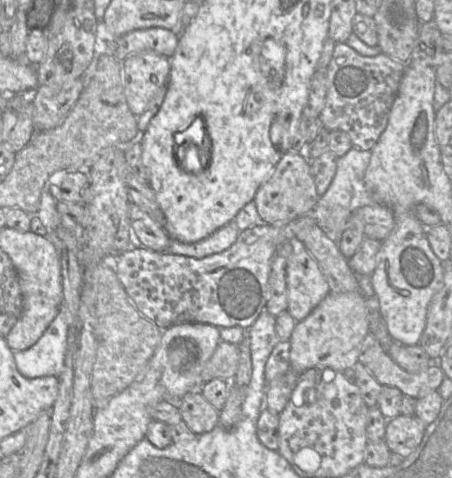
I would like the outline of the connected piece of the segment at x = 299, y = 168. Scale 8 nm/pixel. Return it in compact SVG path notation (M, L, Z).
M287 152L279 160L271 176L259 187L253 202L265 224L280 224L312 214L318 200L309 158L299 152Z

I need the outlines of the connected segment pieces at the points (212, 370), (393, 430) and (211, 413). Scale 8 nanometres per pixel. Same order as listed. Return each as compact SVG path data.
M221 340L201 372L202 385L212 379L232 380L238 363L238 346Z
M400 414L387 421L385 442L391 452L406 458L422 442L425 429L426 425L416 415Z
M200 390L186 393L175 403L182 420L196 435L210 432L219 425L219 411L202 396Z

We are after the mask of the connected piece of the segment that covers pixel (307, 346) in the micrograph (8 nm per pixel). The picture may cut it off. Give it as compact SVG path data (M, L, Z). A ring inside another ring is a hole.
M330 292L302 321L298 321L290 337L290 368L299 375L311 368L336 371L353 369L358 362L365 337L369 334L368 301L361 292L335 294Z

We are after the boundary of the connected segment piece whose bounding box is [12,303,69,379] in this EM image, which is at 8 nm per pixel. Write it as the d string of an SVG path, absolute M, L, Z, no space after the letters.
M62 303L54 320L33 346L23 351L12 351L20 374L29 379L58 377L64 368L68 332L66 307Z

